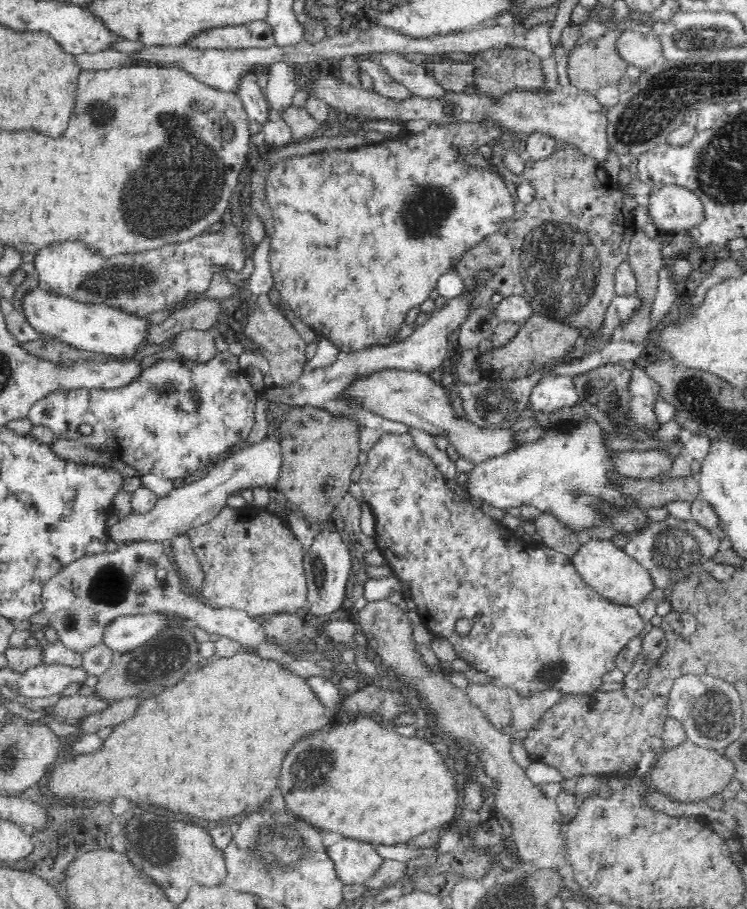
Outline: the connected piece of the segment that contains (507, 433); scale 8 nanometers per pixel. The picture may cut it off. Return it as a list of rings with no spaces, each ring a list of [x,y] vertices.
[[[384,367],[352,379],[342,390],[341,396],[353,400],[376,416],[404,423],[407,426],[422,429],[433,436],[444,436],[458,452],[458,456],[470,460],[475,465],[486,458],[504,454],[516,446],[514,434],[509,429],[480,429],[470,421],[456,416],[446,389],[429,375],[418,372]]]

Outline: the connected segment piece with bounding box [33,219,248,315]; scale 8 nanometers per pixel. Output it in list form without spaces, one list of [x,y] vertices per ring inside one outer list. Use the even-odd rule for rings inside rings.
[[[224,219],[190,240],[160,250],[124,253],[112,258],[100,256],[80,242],[53,243],[39,250],[33,262],[42,285],[59,295],[85,303],[106,303],[139,315],[164,310],[178,312],[188,298],[202,296],[218,272],[240,272],[247,268],[242,229],[239,222]]]

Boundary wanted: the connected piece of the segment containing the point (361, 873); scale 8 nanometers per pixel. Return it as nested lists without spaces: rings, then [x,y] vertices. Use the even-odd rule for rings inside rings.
[[[345,837],[327,850],[334,859],[338,877],[348,886],[360,887],[382,866],[382,856],[378,854],[376,845],[362,839]]]

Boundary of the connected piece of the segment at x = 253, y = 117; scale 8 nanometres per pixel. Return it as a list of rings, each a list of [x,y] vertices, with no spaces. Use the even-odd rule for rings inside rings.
[[[261,73],[248,74],[238,90],[238,96],[243,102],[252,125],[262,126],[270,120],[270,107],[265,99]]]

